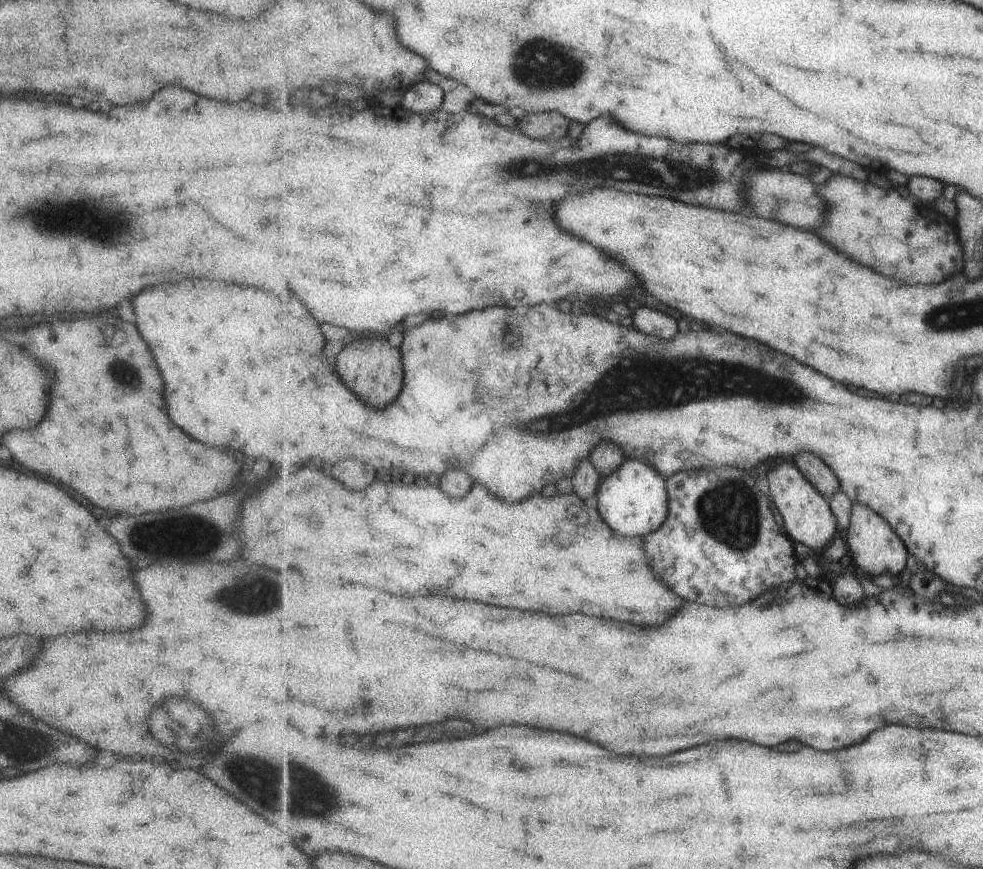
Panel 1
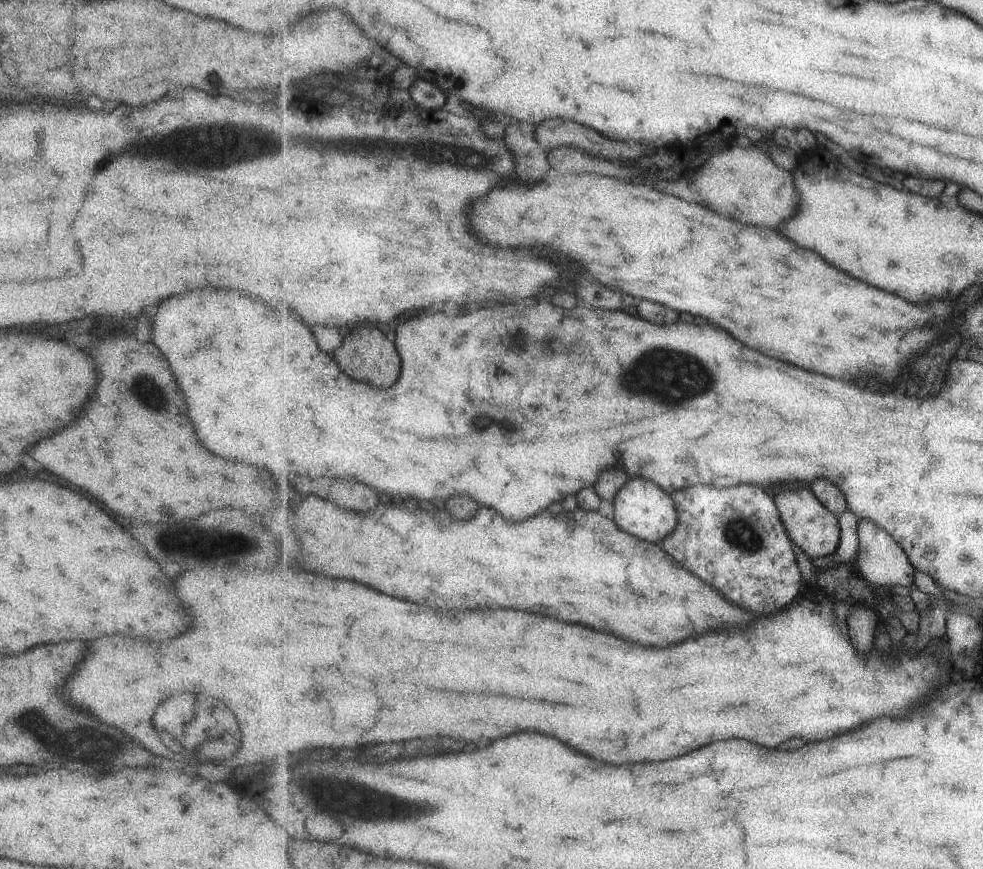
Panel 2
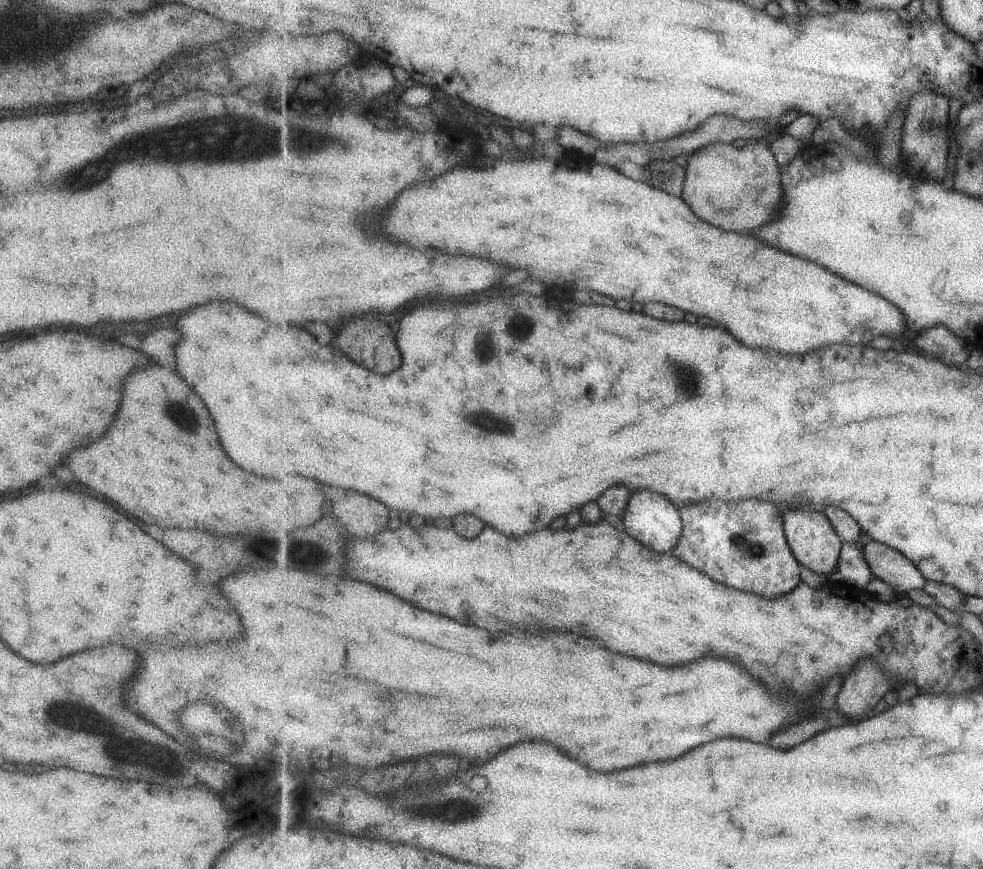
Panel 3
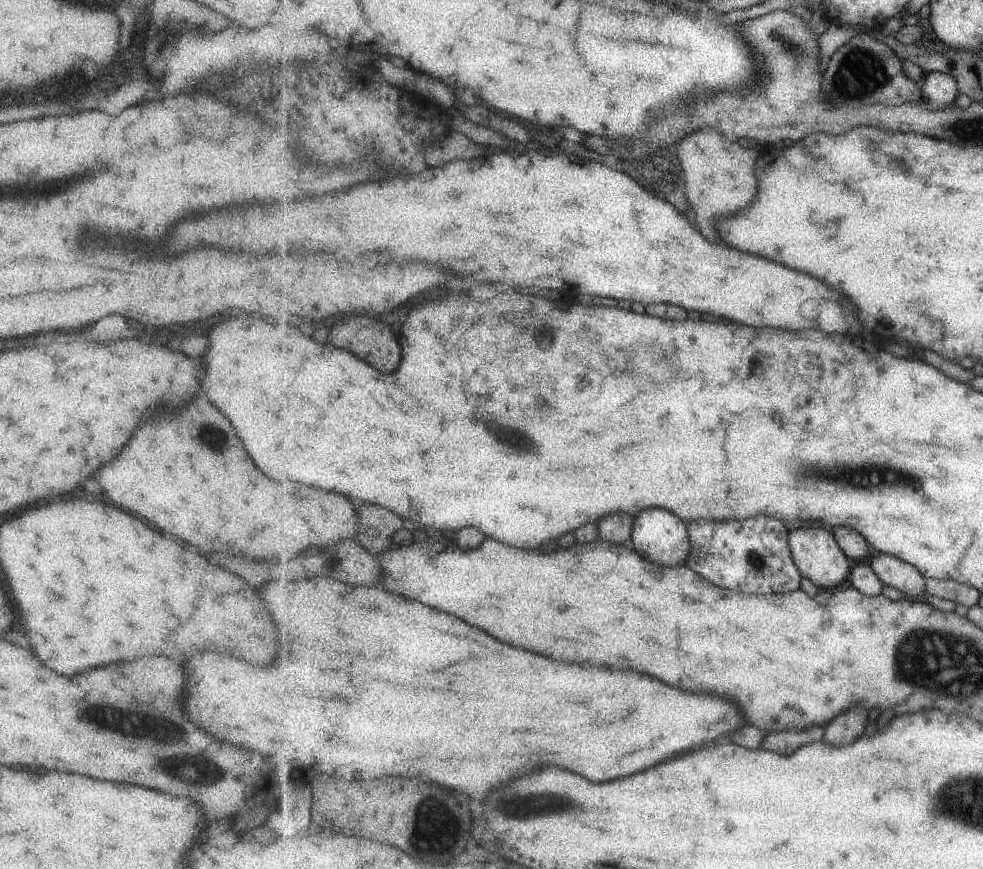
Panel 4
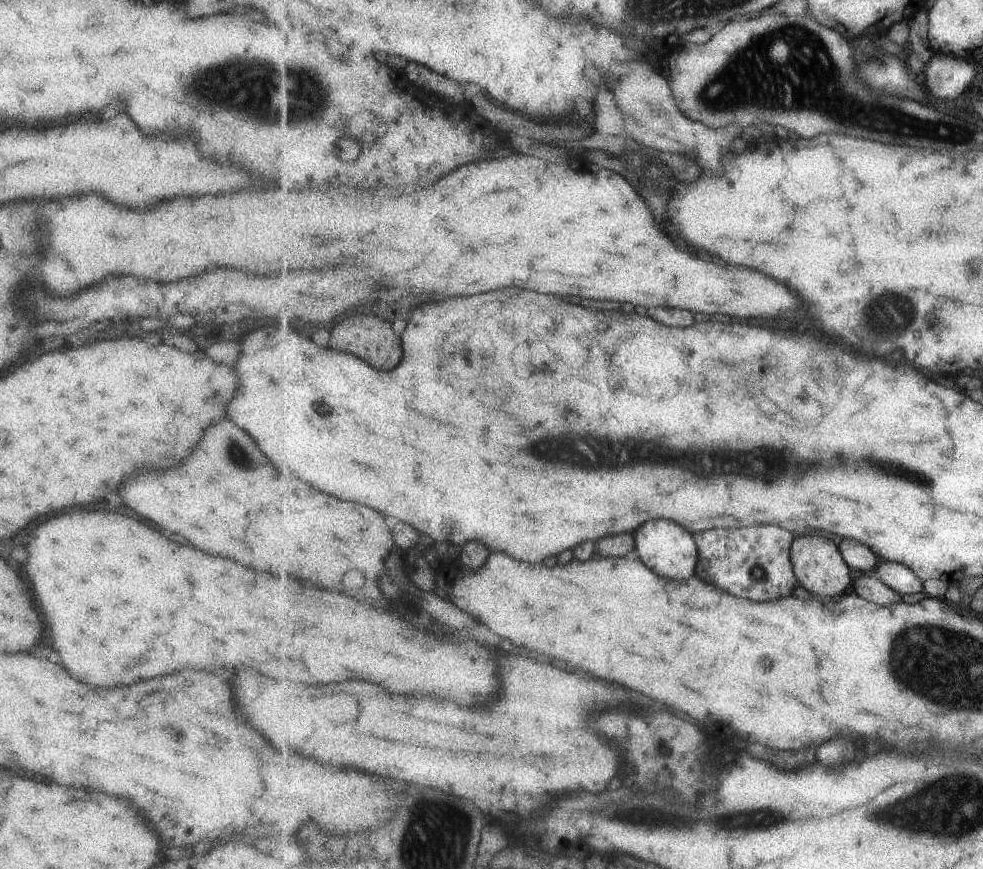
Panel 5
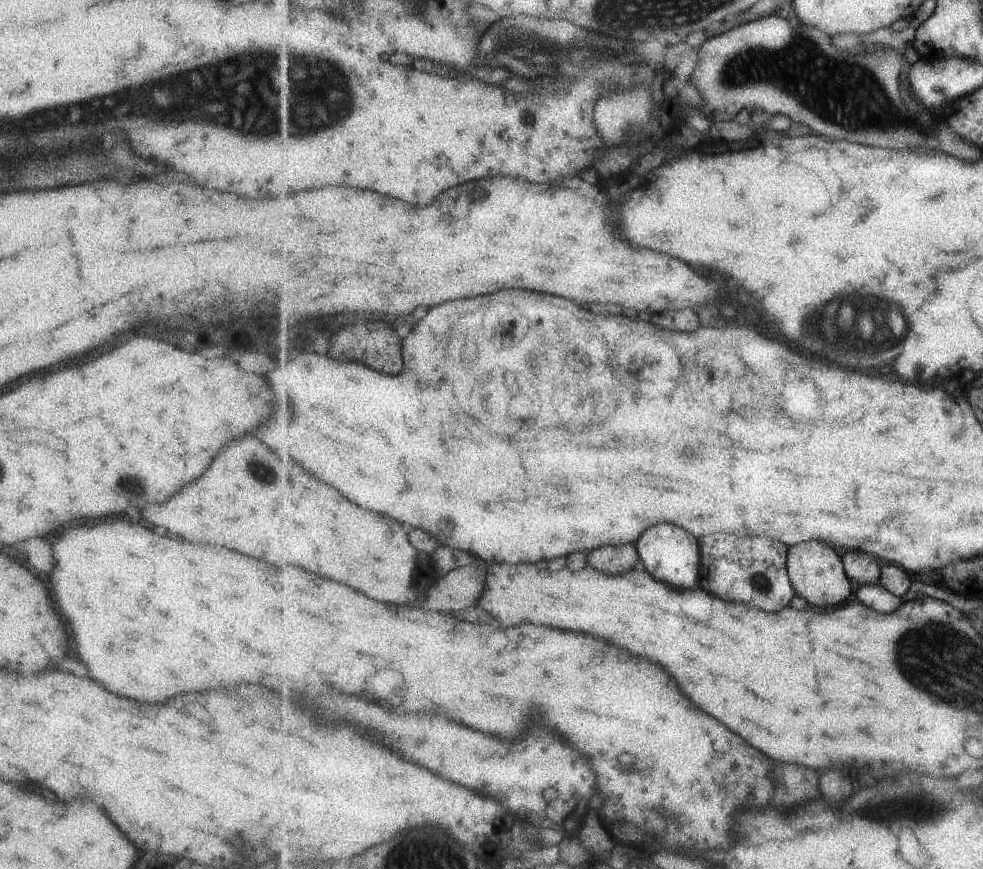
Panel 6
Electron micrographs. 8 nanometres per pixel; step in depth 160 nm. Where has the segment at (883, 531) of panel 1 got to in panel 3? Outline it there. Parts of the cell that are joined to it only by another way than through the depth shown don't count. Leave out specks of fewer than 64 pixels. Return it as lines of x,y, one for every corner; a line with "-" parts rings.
865,538
863,549
875,578
890,584
898,594
924,590
926,576
900,550
869,538

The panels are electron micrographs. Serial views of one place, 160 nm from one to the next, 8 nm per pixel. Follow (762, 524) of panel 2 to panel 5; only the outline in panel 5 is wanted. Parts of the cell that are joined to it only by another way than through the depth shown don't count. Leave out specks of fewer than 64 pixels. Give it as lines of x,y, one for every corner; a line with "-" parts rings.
757,524
743,530
705,530
694,537
699,551
695,576
729,594
763,602
791,596
799,585
790,551
795,536
789,530

